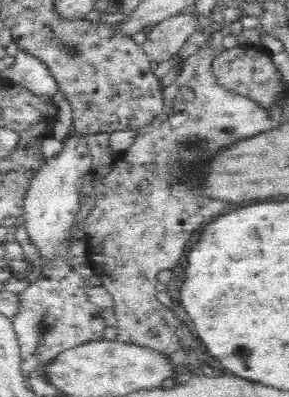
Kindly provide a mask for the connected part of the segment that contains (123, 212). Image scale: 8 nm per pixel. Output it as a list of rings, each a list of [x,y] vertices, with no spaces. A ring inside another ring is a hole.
[[[207,39],[207,45],[197,53],[183,60],[183,69],[176,82],[163,90],[165,107],[163,113],[152,123],[135,130],[135,139],[127,151],[118,155],[113,167],[103,179],[94,179],[94,191],[97,194],[95,209],[85,221],[85,232],[88,234],[89,255],[93,269],[102,287],[111,294],[114,301],[113,313],[117,319],[117,336],[115,339],[126,344],[135,344],[171,354],[179,348],[177,325],[180,321],[171,309],[163,306],[157,299],[159,273],[179,265],[179,259],[185,253],[187,243],[193,235],[209,221],[231,211],[231,201],[219,201],[203,195],[201,173],[207,171],[217,153],[229,149],[243,139],[251,139],[259,133],[273,129],[273,121],[255,101],[247,97],[226,91],[218,84],[213,61],[219,57],[222,48],[215,47],[213,39]],[[181,87],[193,89],[195,99],[187,103],[177,92]]]

